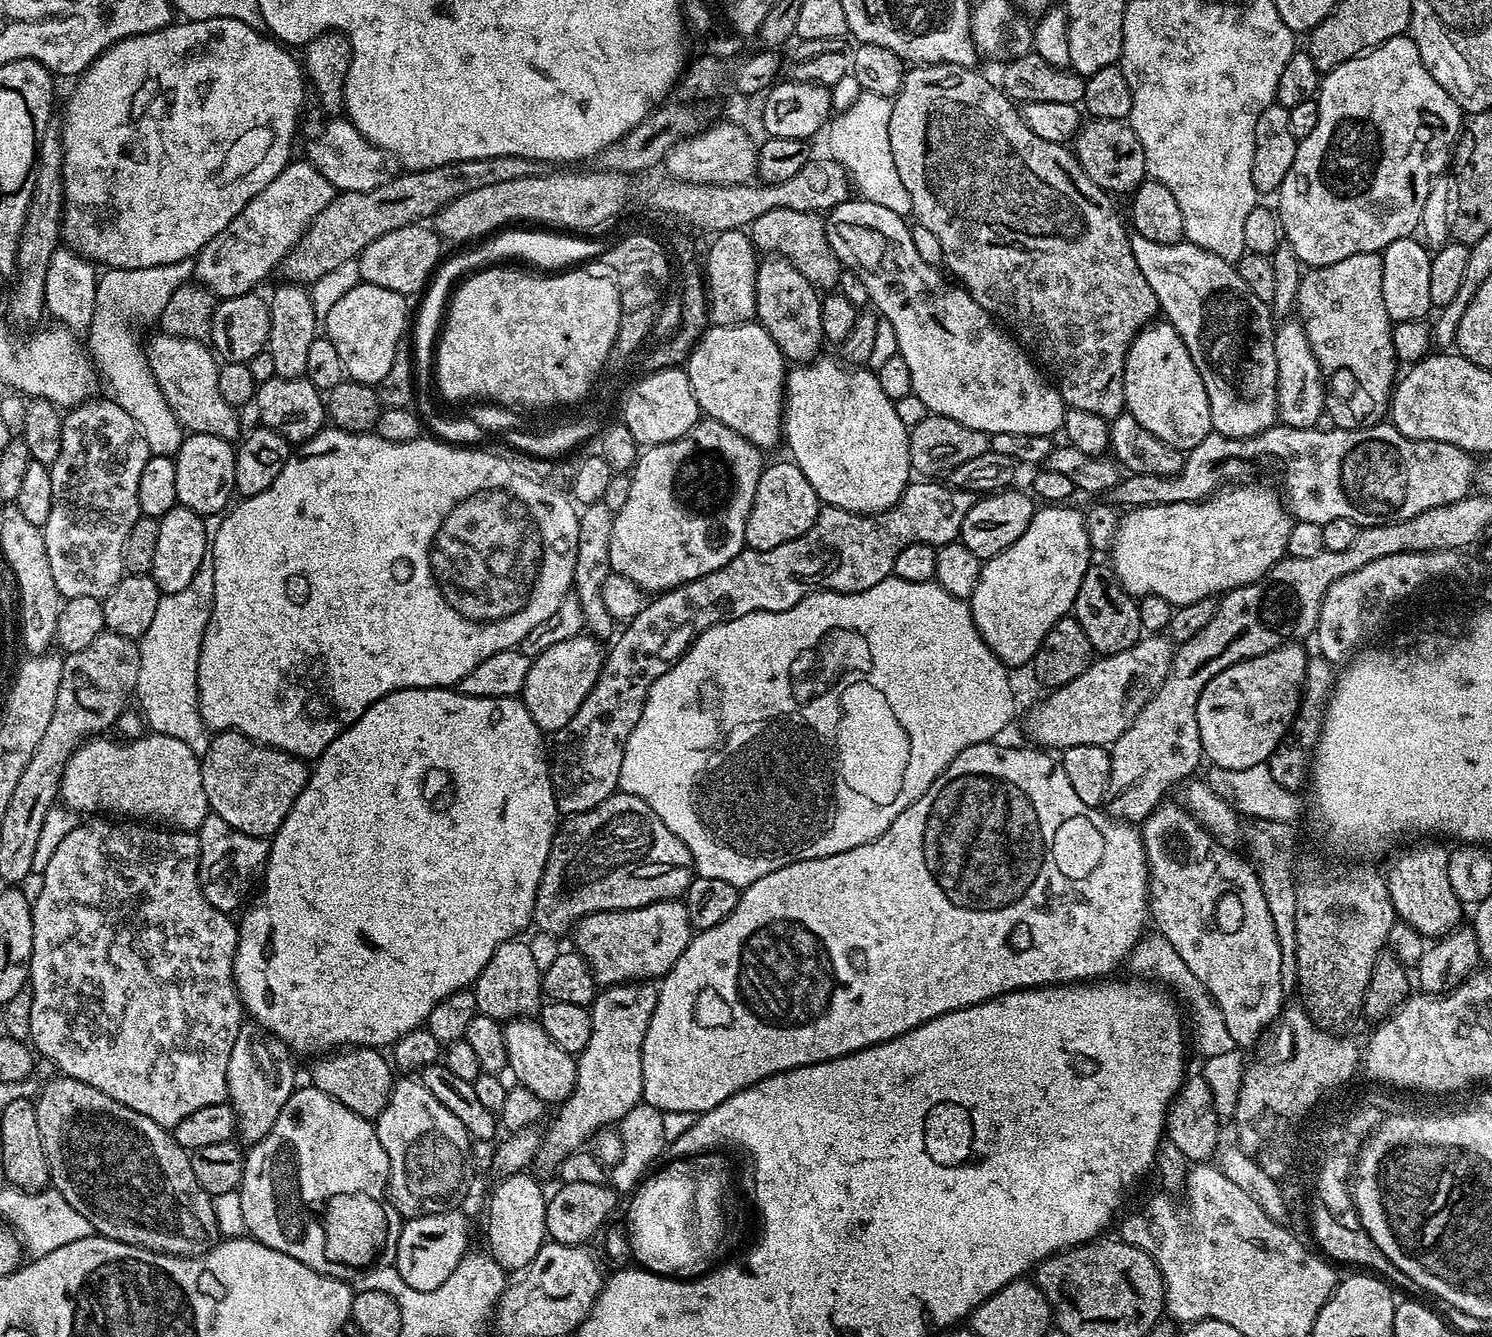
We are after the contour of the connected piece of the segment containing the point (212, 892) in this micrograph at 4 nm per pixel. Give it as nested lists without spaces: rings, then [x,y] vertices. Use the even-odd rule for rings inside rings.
[[[209,814],[196,832],[200,843],[200,889],[218,910],[232,914],[235,908],[248,896],[252,888],[252,879],[257,879],[258,873],[268,863],[267,839],[242,834],[242,830],[234,830],[230,822],[222,822],[215,814]]]

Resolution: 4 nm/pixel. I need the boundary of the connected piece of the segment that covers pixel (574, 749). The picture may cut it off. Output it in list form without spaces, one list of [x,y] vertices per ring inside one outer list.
[[[924,478],[917,481],[917,484],[916,481],[909,483],[898,502],[894,502],[894,506],[890,506],[885,512],[865,514],[831,506],[821,507],[818,518],[814,518],[814,526],[810,526],[806,534],[790,542],[782,542],[782,546],[774,546],[774,550],[759,552],[748,548],[730,562],[726,562],[726,566],[649,599],[642,611],[623,625],[624,633],[611,641],[612,649],[607,649],[598,682],[592,687],[590,694],[586,694],[586,702],[578,706],[578,714],[574,714],[574,718],[570,718],[566,726],[554,733],[556,753],[551,753],[550,771],[557,813],[567,818],[589,812],[594,810],[594,806],[606,802],[606,798],[610,798],[612,793],[619,789],[626,742],[634,726],[638,726],[638,718],[642,718],[650,686],[654,686],[654,682],[658,682],[658,678],[662,678],[662,674],[672,668],[687,652],[692,641],[701,636],[707,628],[727,620],[742,618],[742,614],[785,612],[813,592],[870,590],[870,586],[878,586],[878,582],[892,575],[894,558],[898,558],[898,554],[902,554],[906,546],[953,543],[960,535],[962,518],[970,514],[970,506],[974,503],[973,493],[963,492],[961,488],[953,488],[944,482],[929,482]]]

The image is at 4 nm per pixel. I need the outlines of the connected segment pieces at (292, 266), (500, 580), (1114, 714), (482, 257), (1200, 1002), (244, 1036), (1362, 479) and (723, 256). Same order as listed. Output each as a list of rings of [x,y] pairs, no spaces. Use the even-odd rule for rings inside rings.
[[[474,158],[444,164],[441,168],[427,168],[425,172],[409,171],[404,174],[408,176],[396,174],[387,184],[374,190],[340,192],[309,222],[303,236],[281,260],[279,271],[284,271],[285,281],[311,286],[342,262],[357,259],[374,238],[382,238],[382,234],[390,234],[390,230],[398,230],[407,224],[431,221],[445,204],[454,202],[454,198],[462,198],[462,194],[470,194],[470,190],[483,190],[498,182],[514,182],[514,178],[543,176],[547,170],[543,161],[530,158]]]
[[[325,426],[321,428],[320,433],[303,441],[295,449],[294,454],[286,462],[286,466],[282,466],[282,474],[274,478],[269,488],[262,490],[262,494],[243,497],[239,501],[241,504],[236,509],[233,507],[223,517],[225,520],[214,528],[214,535],[210,540],[210,556],[214,562],[214,602],[212,603],[212,621],[206,626],[206,634],[202,638],[202,650],[198,658],[198,678],[196,679],[200,719],[209,730],[240,732],[244,736],[249,736],[251,740],[258,741],[259,744],[265,744],[267,748],[276,748],[279,752],[289,752],[292,756],[301,758],[315,758],[323,754],[326,746],[330,746],[330,742],[334,742],[334,738],[338,738],[340,732],[349,728],[364,711],[386,694],[396,692],[400,688],[452,688],[459,685],[460,680],[466,678],[480,662],[485,662],[486,658],[492,654],[498,654],[499,651],[515,649],[526,638],[526,634],[534,630],[534,626],[542,626],[548,621],[550,614],[554,614],[554,610],[562,606],[562,598],[566,598],[566,594],[572,591],[574,558],[578,558],[580,517],[577,505],[563,491],[541,481],[522,478],[522,474],[511,463],[504,461],[491,451],[476,451],[480,450],[472,446],[453,446],[436,438],[421,438],[395,444],[375,434],[343,432],[338,427]]]
[[[1148,634],[1130,646],[1130,650],[1122,650],[1118,654],[1100,656],[1093,659],[1091,666],[1074,682],[1047,693],[1041,704],[1036,704],[1028,712],[1024,724],[1032,735],[1031,743],[1044,750],[1063,750],[1070,746],[1098,746],[1099,748],[1111,746],[1116,739],[1125,732],[1134,722],[1134,718],[1146,706],[1148,699],[1162,686],[1172,670],[1172,657],[1174,645],[1171,640],[1160,634]]]
[[[512,228],[493,235],[490,239],[479,243],[476,249],[465,256],[448,257],[437,267],[433,273],[423,296],[420,308],[414,314],[414,342],[412,341],[414,357],[414,375],[416,387],[419,390],[427,390],[432,384],[432,363],[434,360],[434,347],[444,320],[446,307],[455,287],[455,284],[465,277],[471,270],[478,270],[497,262],[506,262],[508,258],[524,260],[530,264],[537,264],[540,270],[564,270],[569,266],[576,266],[579,260],[587,256],[595,257],[598,247],[592,240],[575,240],[572,234],[557,234],[552,230],[533,230],[530,228]],[[556,267],[556,268],[552,268]]]
[[[1152,932],[1142,936],[1129,953],[1128,964],[1134,968],[1148,970],[1152,977],[1159,979],[1157,980],[1159,983],[1167,987],[1172,986],[1178,993],[1182,994],[1185,1002],[1192,1009],[1192,1024],[1196,1044],[1205,1059],[1226,1054],[1226,1052],[1236,1048],[1236,1043],[1230,1035],[1230,1030],[1226,1027],[1226,1022],[1222,1019],[1221,1011],[1218,1010],[1217,1004],[1213,1002],[1212,996],[1202,986],[1202,982],[1194,977],[1190,968],[1186,966],[1182,958],[1179,958],[1174,946],[1171,946],[1163,935]]]
[[[248,1020],[241,1023],[238,1037],[234,1040],[234,1047],[230,1052],[230,1060],[227,1062],[227,1090],[229,1101],[237,1114],[237,1129],[239,1137],[247,1141],[245,1143],[259,1143],[274,1126],[282,1107],[295,1092],[297,1082],[294,1068],[295,1057],[288,1045],[278,1037],[261,1027],[255,1021]]]
[[[1277,422],[1264,432],[1245,440],[1226,438],[1222,434],[1212,432],[1185,455],[1184,465],[1178,470],[1178,474],[1125,475],[1106,493],[1106,500],[1120,510],[1178,502],[1195,504],[1213,495],[1227,481],[1224,480],[1227,476],[1235,474],[1239,464],[1257,464],[1260,468],[1273,468],[1284,483],[1282,499],[1296,520],[1325,524],[1334,522],[1334,518],[1350,518],[1350,522],[1354,522],[1360,528],[1369,528],[1375,524],[1401,524],[1406,522],[1406,518],[1416,517],[1436,506],[1450,505],[1463,500],[1471,493],[1476,469],[1476,462],[1471,453],[1448,442],[1406,438],[1406,434],[1399,432],[1391,422],[1381,422],[1369,428],[1328,426],[1328,429],[1324,429],[1324,426],[1295,428]]]
[[[747,231],[722,232],[708,248],[708,268],[706,264],[706,295],[708,297],[708,314],[713,325],[747,324],[756,320],[756,266],[758,249],[752,244],[751,235]]]

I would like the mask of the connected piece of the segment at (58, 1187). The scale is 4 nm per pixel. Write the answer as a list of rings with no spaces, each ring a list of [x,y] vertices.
[[[58,1076],[58,1079],[48,1083],[42,1090],[39,1098],[35,1099],[35,1114],[38,1117],[39,1133],[42,1134],[44,1152],[47,1155],[49,1181],[53,1189],[62,1194],[66,1202],[78,1211],[82,1217],[90,1222],[93,1231],[108,1240],[122,1242],[123,1244],[138,1245],[150,1249],[152,1252],[166,1253],[170,1256],[200,1256],[210,1249],[214,1239],[219,1237],[217,1230],[217,1216],[214,1214],[215,1201],[208,1192],[202,1190],[194,1175],[192,1157],[187,1149],[178,1146],[169,1129],[164,1129],[153,1119],[128,1106],[116,1102],[114,1098],[95,1090],[88,1083],[78,1082],[69,1076]]]

